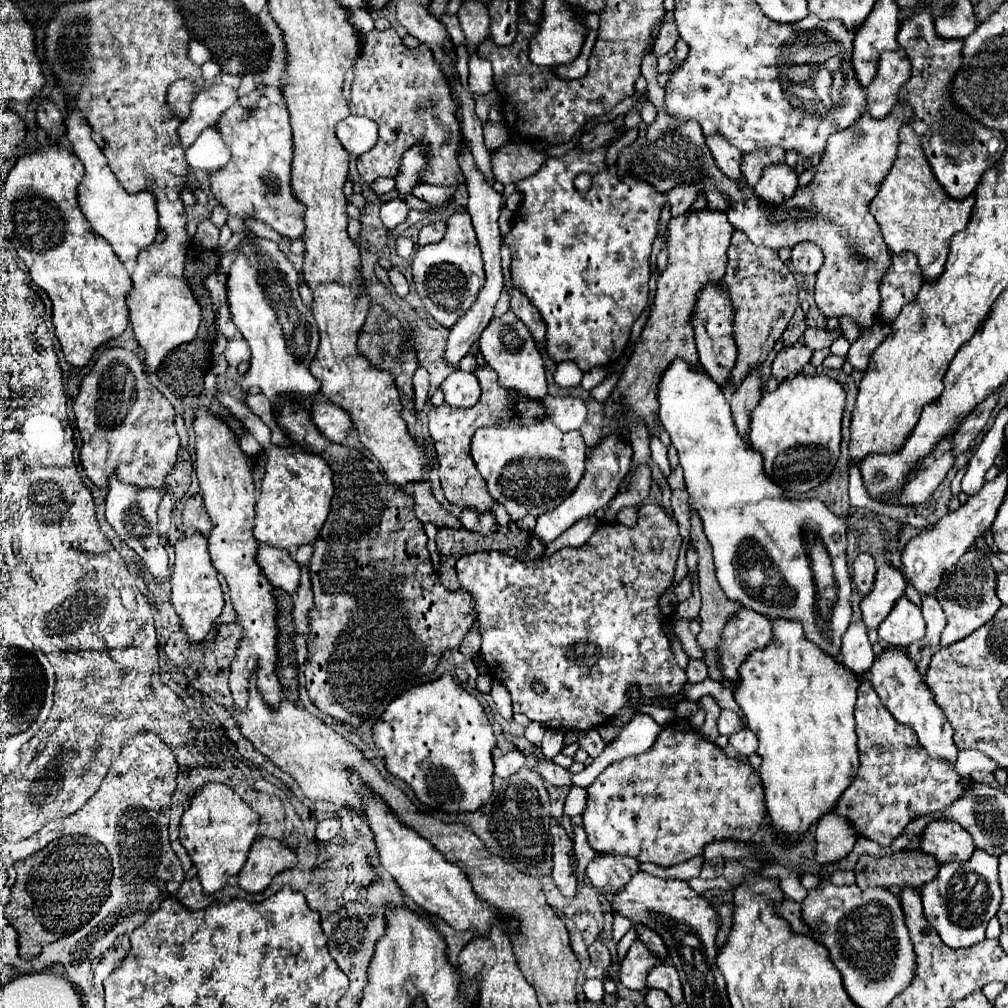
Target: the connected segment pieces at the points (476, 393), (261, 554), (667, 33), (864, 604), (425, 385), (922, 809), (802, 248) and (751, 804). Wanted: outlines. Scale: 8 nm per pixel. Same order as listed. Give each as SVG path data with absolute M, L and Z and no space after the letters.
M454 370L444 382L442 392L446 398L446 404L458 406L458 408L470 408L480 398L480 386L472 372Z
M258 544L256 564L260 566L262 574L284 592L292 594L298 588L300 580L300 566L290 558L288 550L278 550L268 544Z
M666 22L666 24L660 28L660 34L656 36L656 42L654 42L654 46L652 46L652 56L658 60L660 56L668 54L668 50L676 44L676 40L678 40L676 24L668 24L668 22Z
M880 566L876 572L874 588L870 594L866 594L860 602L862 610L862 622L868 630L876 630L880 622L888 616L894 602L904 596L906 584L904 576L900 576L900 570L892 566Z
M420 366L414 374L414 390L416 390L416 410L420 412L426 404L426 396L430 390L430 382L428 382L428 372Z
M862 680L858 686L854 716L860 768L832 812L846 818L860 836L870 838L880 846L890 846L912 818L940 812L966 792L958 786L954 766L944 764L944 760L932 760L924 748L920 748L916 732L892 718L868 680Z
M800 242L792 248L792 268L796 274L814 276L822 266L822 252L812 242Z
M672 722L662 728L648 752L610 764L588 786L588 806L582 818L588 842L594 850L632 856L638 862L672 866L700 856L704 846L714 840L748 842L760 830L764 816L764 786L758 770L750 764L728 760L726 754L698 730Z

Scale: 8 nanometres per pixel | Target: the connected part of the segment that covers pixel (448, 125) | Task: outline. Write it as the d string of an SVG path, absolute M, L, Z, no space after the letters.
M394 28L390 30L370 30L366 34L366 46L354 66L354 84L352 84L352 100L350 100L350 112L352 114L360 114L366 118L372 118L378 124L378 142L376 146L362 154L358 158L358 172L362 176L364 182L374 182L380 176L396 176L396 168L400 162L400 152L404 152L404 148L412 146L414 142L426 142L430 144L430 164L424 170L424 180L428 184L436 184L436 186L452 186L452 184L462 184L462 172L460 166L456 164L456 152L458 146L462 142L460 136L460 120L456 116L456 104L452 100L446 76L440 74L440 66L436 64L432 52L422 44L420 48L406 48L400 40L400 36L396 34Z

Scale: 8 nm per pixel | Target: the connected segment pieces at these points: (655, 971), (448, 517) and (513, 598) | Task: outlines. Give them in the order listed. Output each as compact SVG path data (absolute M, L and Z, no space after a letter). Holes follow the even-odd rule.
M664 962L652 968L652 972L646 974L646 986L648 988L658 988L668 992L668 996L672 998L672 1004L680 1004L682 998L682 984L680 984L680 976L674 968L672 962Z
M428 480L414 482L414 502L416 502L416 518L426 524L432 522L436 526L448 526L448 528L460 528L460 520L454 518L434 496Z
M644 504L638 510L636 526L628 528L628 526L622 526L618 522L600 524L584 546L562 548L548 558L520 562L520 560L506 556L502 552L474 552L474 554L464 554L458 558L458 562L456 562L458 580L460 580L462 588L472 592L472 596L476 598L476 606L478 606L478 624L480 624L478 628L480 628L480 636L482 636L480 656L486 662L494 680L498 680L500 684L504 684L508 688L516 714L524 714L526 718L540 722L552 730L562 730L562 732L580 730L580 732L584 732L584 730L590 730L594 726L606 724L616 712L620 712L630 700L628 698L630 690L638 690L638 694L644 700L650 700L656 696L666 696L666 694L672 696L672 694L678 694L682 690L682 684L686 682L686 672L676 664L676 660L672 656L670 640L666 638L666 632L664 632L664 616L660 614L660 608L658 608L660 594L672 584L674 566L676 566L680 546L682 546L682 536L678 534L678 524L666 516L662 506ZM534 684L544 686L544 692L536 692Z

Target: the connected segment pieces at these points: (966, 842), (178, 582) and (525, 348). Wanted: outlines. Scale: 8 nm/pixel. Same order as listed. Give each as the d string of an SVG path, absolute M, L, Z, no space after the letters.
M936 820L924 828L920 836L920 848L932 854L938 862L952 862L966 860L972 856L972 848L976 846L972 836L968 836L960 824L950 820Z
M194 532L192 536L184 536L174 544L176 562L172 566L170 584L172 584L172 604L182 618L182 626L192 642L200 642L206 638L210 628L214 626L214 620L220 616L224 608L224 596L222 586L218 582L218 572L210 562L208 550L206 550L206 538L200 532Z
M506 312L500 318L492 318L492 324L482 332L480 336L480 350L484 354L484 360L490 368L498 374L498 384L506 390L514 390L520 396L542 400L548 396L546 388L546 374L544 374L544 362L536 348L536 342L530 334L530 330L514 316L514 312Z

